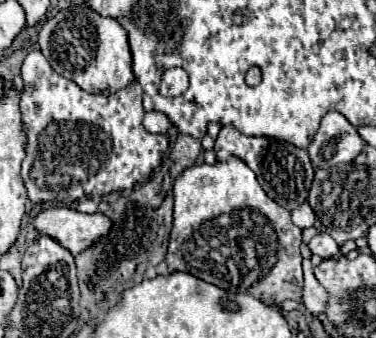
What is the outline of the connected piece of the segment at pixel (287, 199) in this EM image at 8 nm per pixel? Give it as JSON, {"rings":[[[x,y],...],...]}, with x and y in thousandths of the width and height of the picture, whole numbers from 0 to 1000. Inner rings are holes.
{"rings":[[[598,370],[582,388],[566,447],[582,476],[604,476],[614,459],[652,476],[662,488],[662,500],[684,518],[684,536],[705,559],[705,571],[726,595],[737,595],[747,612],[779,624],[779,618],[790,618],[790,607],[816,595],[822,547],[832,536],[832,488],[827,488],[811,441],[795,441],[795,435],[742,417],[742,411],[721,417],[715,405],[657,405],[657,399],[636,393],[620,370]],[[721,423],[726,423],[726,453],[715,453]]]}

